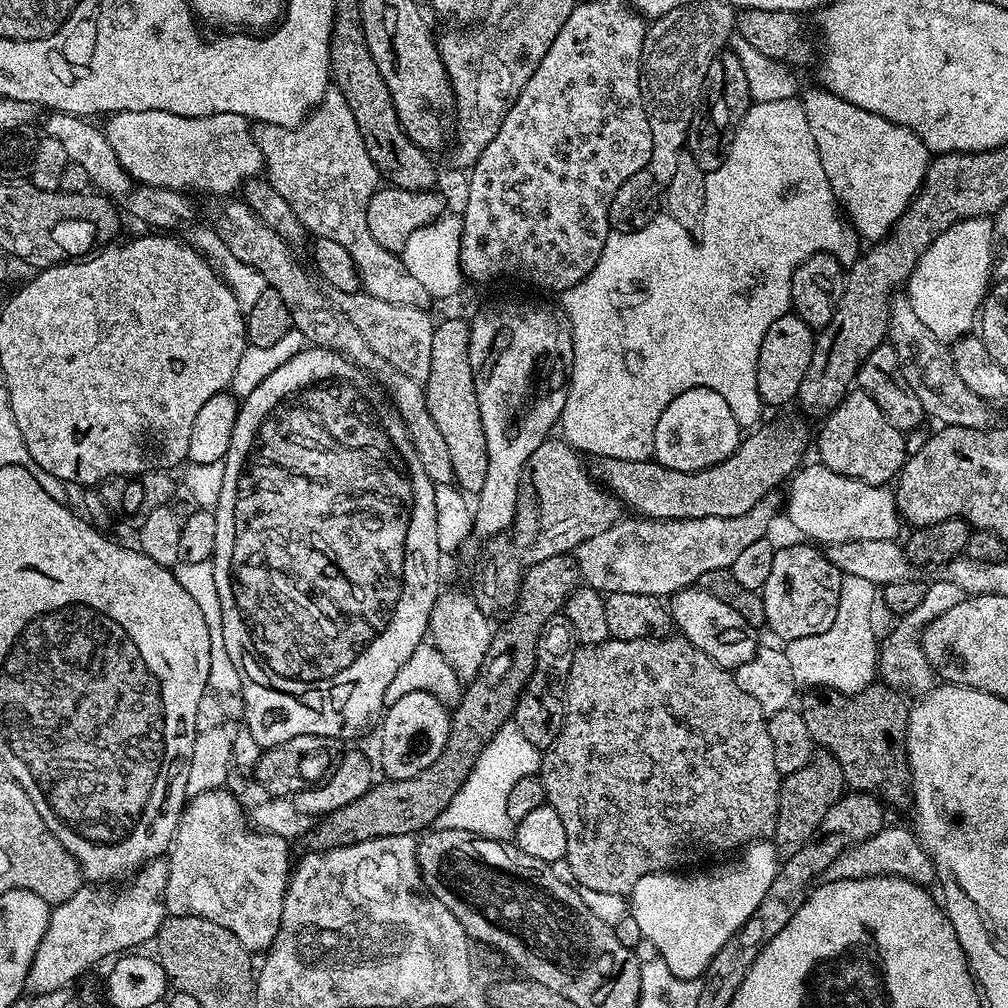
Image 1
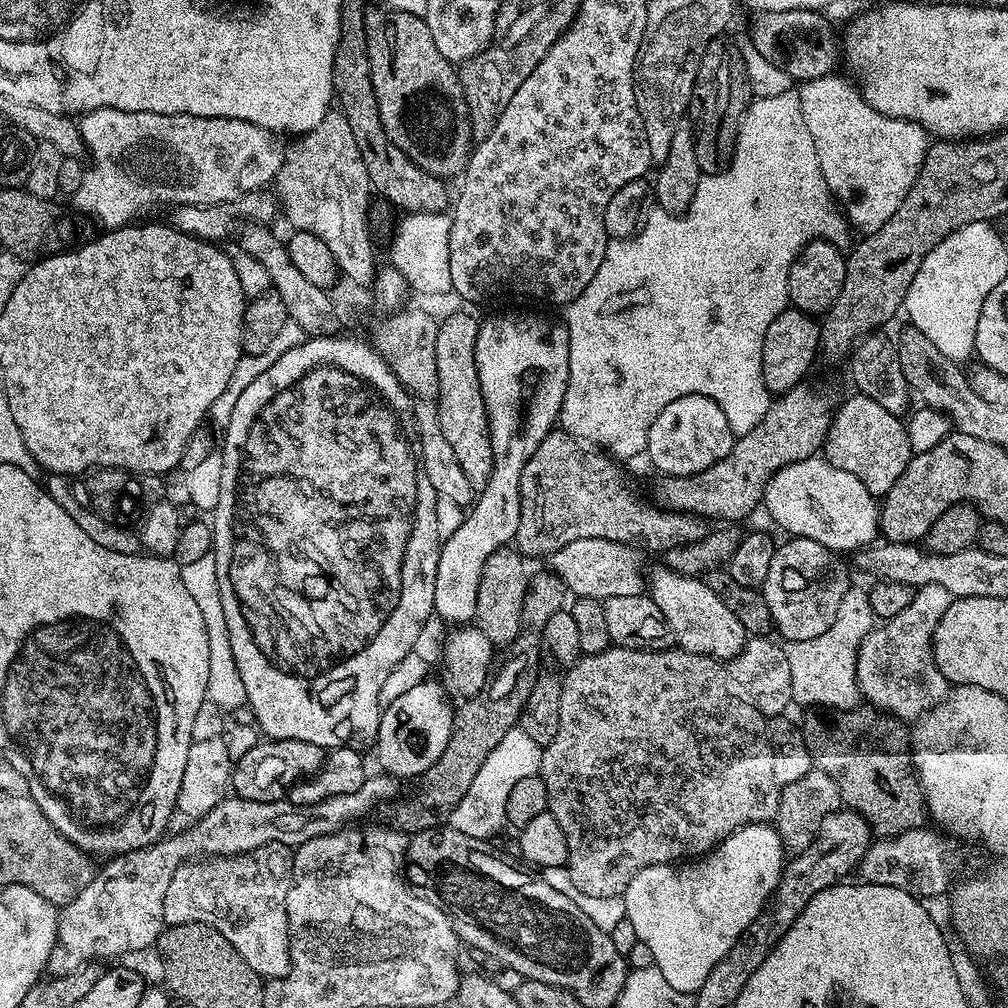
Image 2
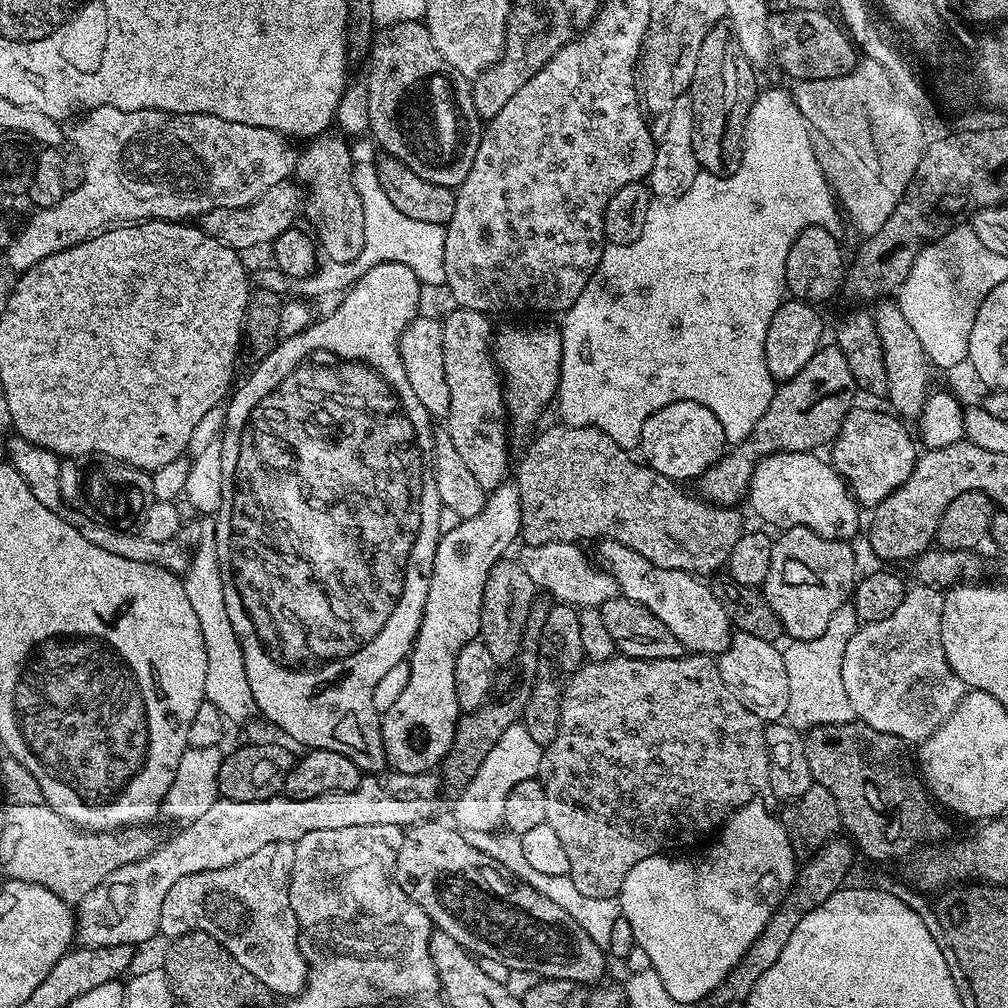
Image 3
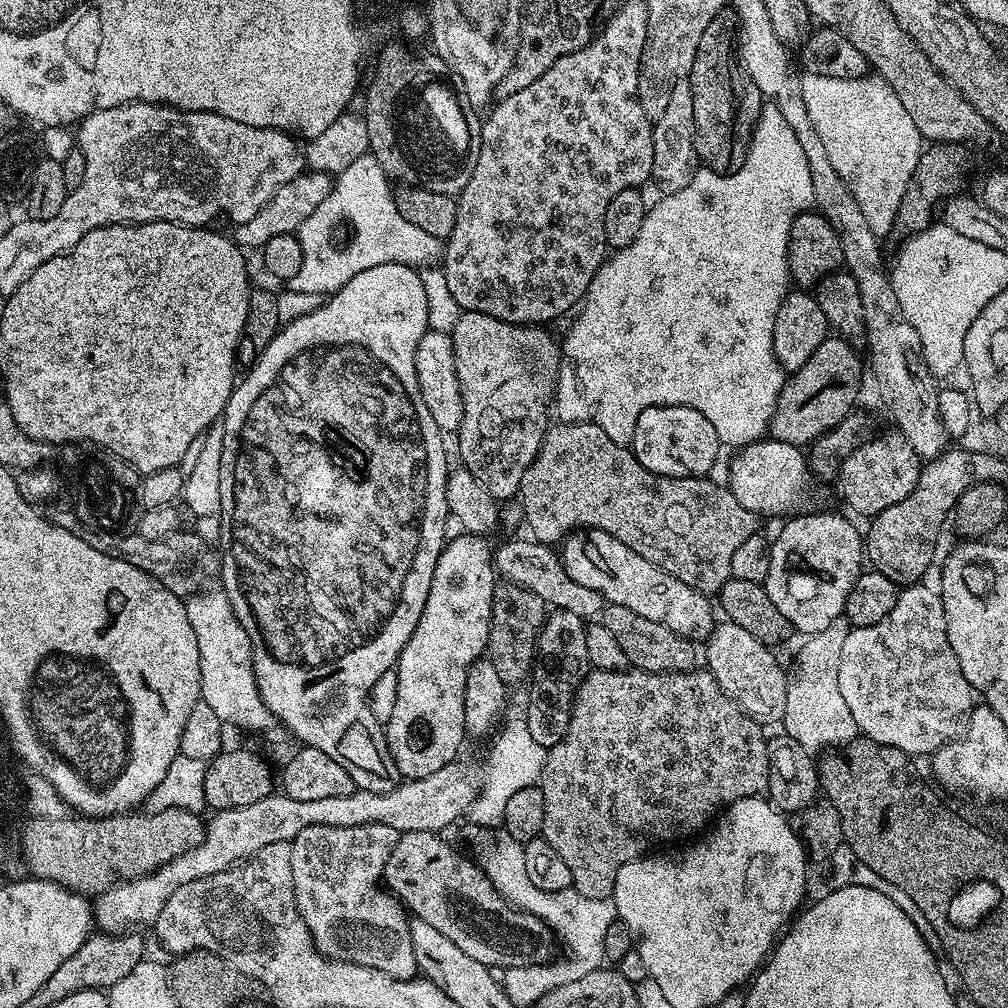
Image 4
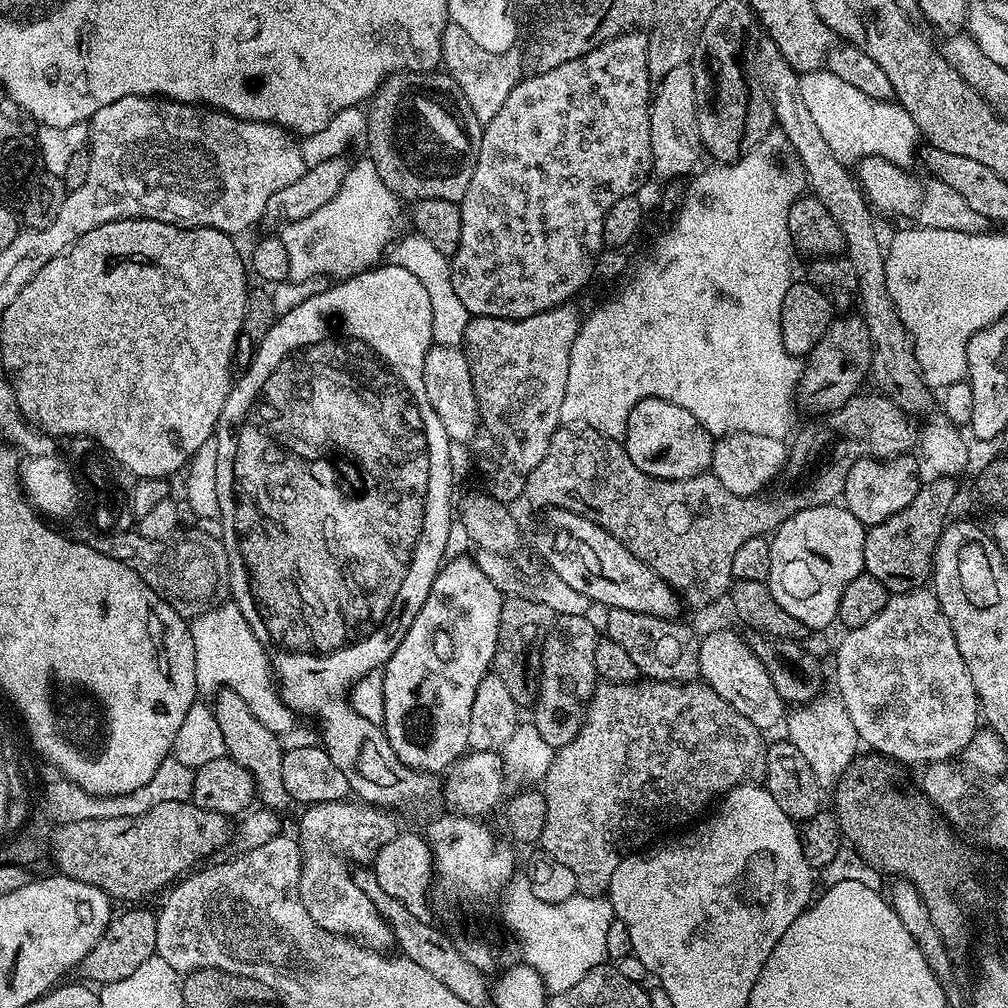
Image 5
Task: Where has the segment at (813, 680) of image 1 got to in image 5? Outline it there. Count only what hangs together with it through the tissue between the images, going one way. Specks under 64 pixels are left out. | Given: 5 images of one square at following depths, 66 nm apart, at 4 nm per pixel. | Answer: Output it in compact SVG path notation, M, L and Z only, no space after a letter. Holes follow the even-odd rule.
M838 698L820 699L809 699L787 713L786 736L794 746L798 746L802 758L810 762L810 770L814 770L814 778L820 783L821 789L828 790L840 781L840 776L848 769L850 762L856 759L862 741L858 730L854 730L854 722L850 722L850 714L844 709L844 703Z

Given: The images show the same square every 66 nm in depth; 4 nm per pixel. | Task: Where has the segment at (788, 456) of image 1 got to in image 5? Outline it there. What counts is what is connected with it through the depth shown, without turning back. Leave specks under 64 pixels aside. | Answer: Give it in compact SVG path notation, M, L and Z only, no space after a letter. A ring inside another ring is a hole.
M844 314L833 319L832 325L818 338L818 346L808 353L802 364L800 382L796 385L794 404L804 412L827 414L836 412L861 391L860 383L872 371L872 343L870 330L866 330L864 317L859 314Z

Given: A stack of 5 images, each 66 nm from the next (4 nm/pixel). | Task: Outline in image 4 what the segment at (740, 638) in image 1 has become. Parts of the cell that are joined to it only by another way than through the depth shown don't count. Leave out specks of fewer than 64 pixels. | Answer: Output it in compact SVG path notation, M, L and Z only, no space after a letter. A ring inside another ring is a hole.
M597 528L577 530L564 537L562 559L568 576L574 578L574 582L578 582L582 586L590 586L590 590L598 590L598 594L603 596L608 604L621 604L634 610L634 614L642 614L642 618L662 622L666 626L670 626L670 630L674 630L674 634L684 636L693 642L707 641L708 637L712 635L714 627L714 619L712 620L713 601L711 604L708 601L711 599L705 593L699 592L697 588L686 586L686 582L682 582L671 576L669 572L657 568L654 562L646 562L646 558L642 558L642 554L630 550L630 546L626 546L626 542L618 542L618 538L614 538Z

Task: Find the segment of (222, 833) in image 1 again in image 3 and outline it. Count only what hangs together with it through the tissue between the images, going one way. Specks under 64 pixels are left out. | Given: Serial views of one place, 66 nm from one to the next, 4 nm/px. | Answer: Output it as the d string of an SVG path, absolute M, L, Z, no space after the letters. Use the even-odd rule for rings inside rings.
M295 844L262 846L258 854L250 854L250 858L234 862L234 866L178 878L162 902L159 935L175 938L188 932L210 934L232 955L238 966L246 966L246 970L250 970L250 974L254 974L254 978L258 978L258 982L265 984L277 997L299 996L308 980L308 963L302 958L301 931L290 906L290 878L294 870L295 849Z

